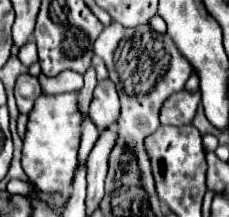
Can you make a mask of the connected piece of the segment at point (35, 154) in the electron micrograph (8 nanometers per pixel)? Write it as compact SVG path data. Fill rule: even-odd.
M77 94L45 96L35 102L29 112L27 134L23 140L23 170L35 188L43 194L65 194L71 190L73 172L77 166L77 150L81 140L81 112Z

